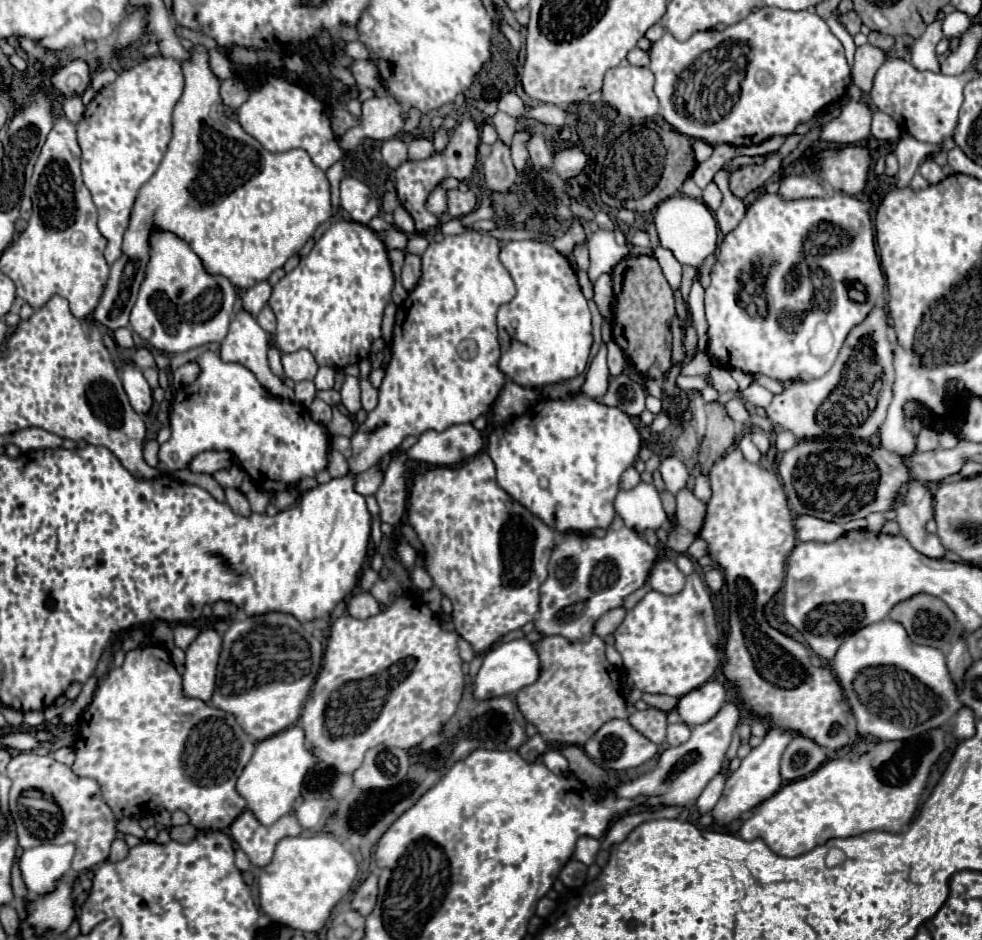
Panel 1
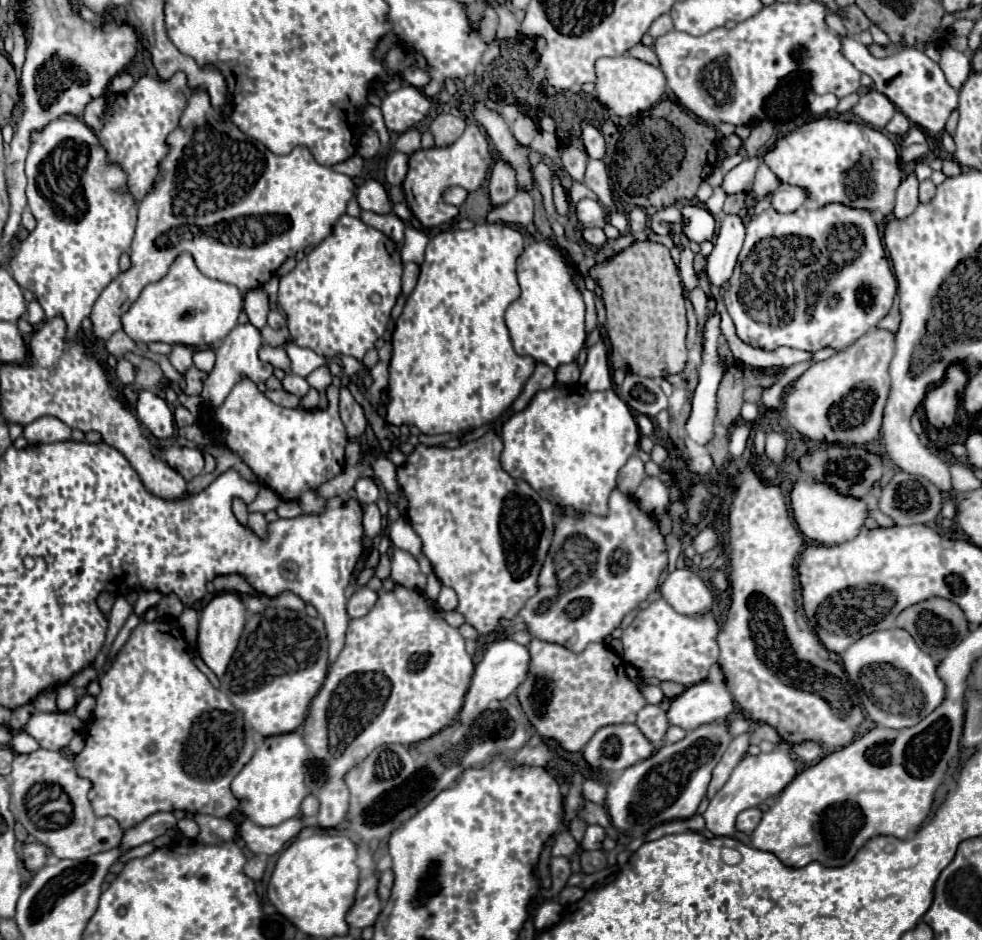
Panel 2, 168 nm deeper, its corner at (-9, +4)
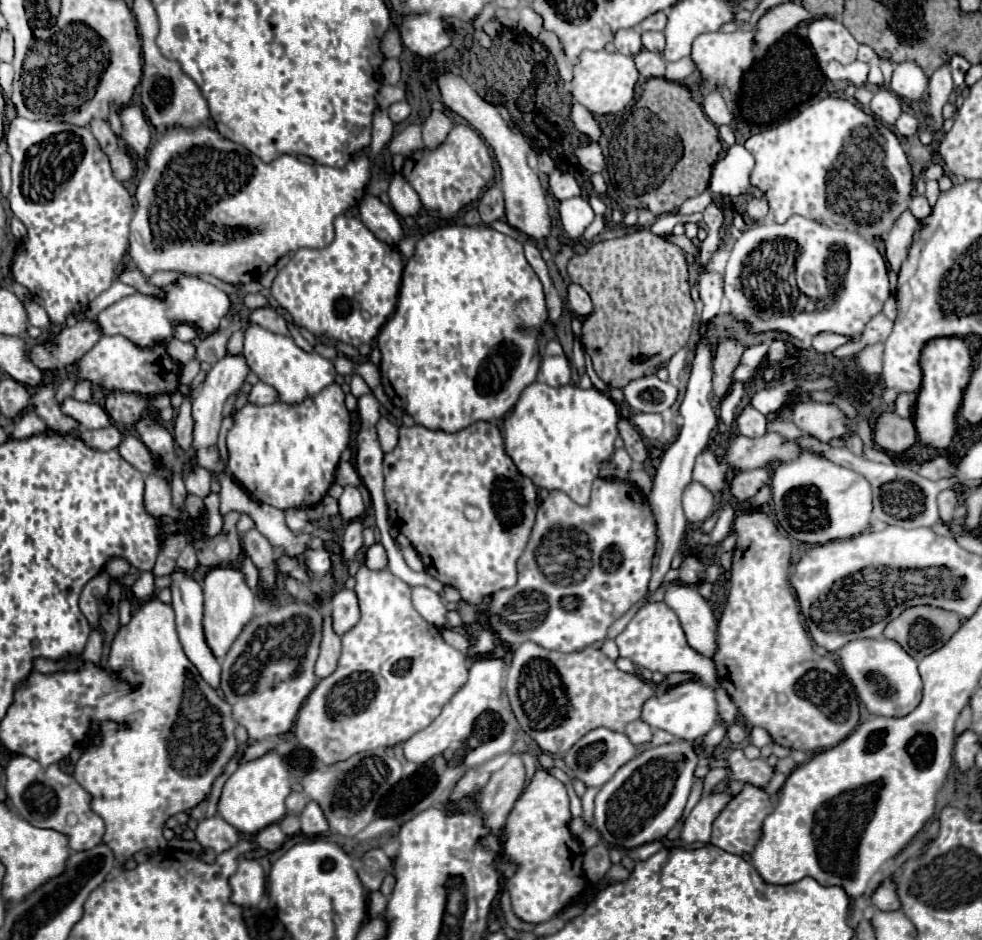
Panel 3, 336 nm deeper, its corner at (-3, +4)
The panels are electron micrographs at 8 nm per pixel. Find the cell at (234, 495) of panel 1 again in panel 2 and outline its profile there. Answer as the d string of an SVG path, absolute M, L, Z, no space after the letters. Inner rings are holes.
M251 513L249 515L249 523L247 523L247 527L257 535L257 537L261 537L261 539L265 539L265 535L267 535L267 521L265 521L265 517L263 517L263 513Z

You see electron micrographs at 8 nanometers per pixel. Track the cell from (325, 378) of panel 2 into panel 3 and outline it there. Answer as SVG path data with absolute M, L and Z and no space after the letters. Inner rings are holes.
M251 325L251 331L245 335L243 355L247 357L247 365L253 373L259 375L263 383L271 383L279 391L279 401L295 405L305 397L317 395L321 389L335 381L333 363L319 353L305 353L295 345L295 341L287 335L275 335L259 325Z

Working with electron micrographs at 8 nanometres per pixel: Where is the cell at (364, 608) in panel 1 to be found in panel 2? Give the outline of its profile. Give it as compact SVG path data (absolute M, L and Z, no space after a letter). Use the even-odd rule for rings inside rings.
M359 587L347 601L347 615L349 619L357 619L367 615L367 611L375 605L377 601L377 593L367 589L367 587Z

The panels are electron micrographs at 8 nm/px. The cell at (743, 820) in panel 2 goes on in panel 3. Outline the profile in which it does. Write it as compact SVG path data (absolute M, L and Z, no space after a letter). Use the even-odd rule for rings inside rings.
M745 787L719 815L719 819L715 819L713 823L713 835L711 835L711 843L721 847L723 851L729 853L751 853L751 847L755 847L755 839L759 839L759 823L763 823L763 819L773 811L773 803L769 801L769 795L763 789L757 787Z

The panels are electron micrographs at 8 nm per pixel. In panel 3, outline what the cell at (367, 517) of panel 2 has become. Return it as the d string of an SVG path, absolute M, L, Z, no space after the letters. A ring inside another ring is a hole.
M359 519L349 521L345 527L345 535L343 535L343 557L349 561L353 561L355 553L363 547L363 523Z

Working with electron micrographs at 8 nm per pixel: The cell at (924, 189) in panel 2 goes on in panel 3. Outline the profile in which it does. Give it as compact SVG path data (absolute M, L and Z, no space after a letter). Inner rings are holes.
M911 195L911 199L909 199L909 209L911 209L911 213L913 213L917 219L923 219L923 215L929 215L929 211L931 211L925 195Z

